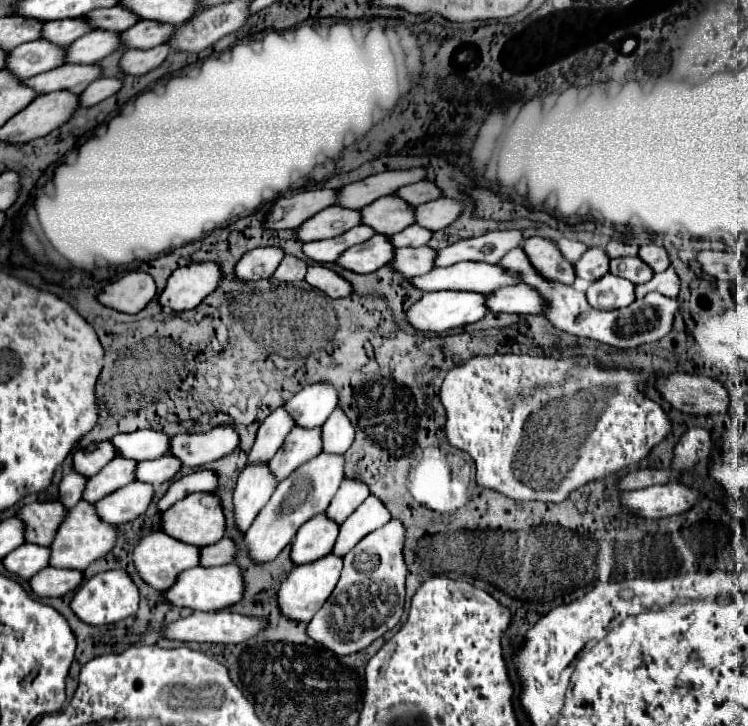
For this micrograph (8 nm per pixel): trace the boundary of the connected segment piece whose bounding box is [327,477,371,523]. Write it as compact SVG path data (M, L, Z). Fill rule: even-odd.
M357 477L345 479L343 489L339 489L339 493L333 497L331 505L327 507L327 517L337 523L343 523L369 495L371 493L369 493L367 485L363 485Z

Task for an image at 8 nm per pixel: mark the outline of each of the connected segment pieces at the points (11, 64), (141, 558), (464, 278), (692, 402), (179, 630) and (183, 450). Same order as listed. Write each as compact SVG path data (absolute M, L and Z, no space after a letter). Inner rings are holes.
M37 39L15 47L7 57L5 69L13 71L17 77L29 79L39 73L51 71L59 65L65 65L65 57L67 57L67 47L51 45L51 41Z
M159 531L139 541L133 551L133 561L143 581L159 591L167 591L181 571L199 565L199 547Z
M463 261L451 267L437 267L427 275L413 277L411 283L421 291L475 291L475 293L493 293L495 289L507 285L519 285L521 279L517 273L495 265L483 265L477 261Z
M675 373L655 381L663 397L679 411L691 415L727 415L731 413L729 391L703 375Z
M211 611L179 619L163 629L167 639L177 641L197 641L197 643L243 643L263 629L269 621L263 617L249 617L231 611Z
M215 425L205 433L185 433L171 439L171 453L187 467L201 467L231 455L239 447L239 433L235 425Z

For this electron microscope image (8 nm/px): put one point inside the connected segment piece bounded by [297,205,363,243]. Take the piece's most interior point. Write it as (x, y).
(331, 222)

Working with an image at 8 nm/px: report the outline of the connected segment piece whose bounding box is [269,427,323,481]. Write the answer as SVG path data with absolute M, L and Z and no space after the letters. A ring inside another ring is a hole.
M293 427L291 433L285 437L281 449L271 459L271 463L269 463L271 471L275 473L275 477L279 481L283 481L299 465L303 465L311 457L319 455L321 443L323 441L319 441L319 429Z

